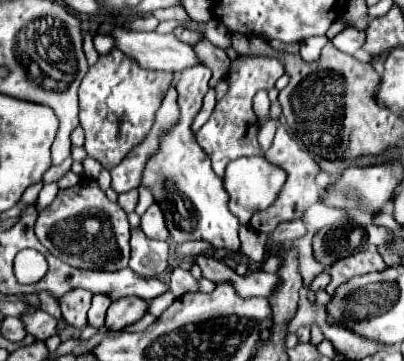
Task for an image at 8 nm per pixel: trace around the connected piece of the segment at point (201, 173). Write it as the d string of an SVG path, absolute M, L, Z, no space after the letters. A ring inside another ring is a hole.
M193 65L189 69L183 69L179 75L181 77L175 85L179 93L179 107L181 107L179 123L163 137L161 151L149 159L141 183L145 187L151 187L157 203L161 203L173 241L183 243L183 241L201 239L211 243L213 249L225 249L237 253L239 227L241 227L239 219L229 211L227 207L229 197L225 197L221 177L215 175L215 171L211 169L211 159L199 147L195 135L191 133L193 117L201 109L203 95L209 89L211 69L207 65Z

